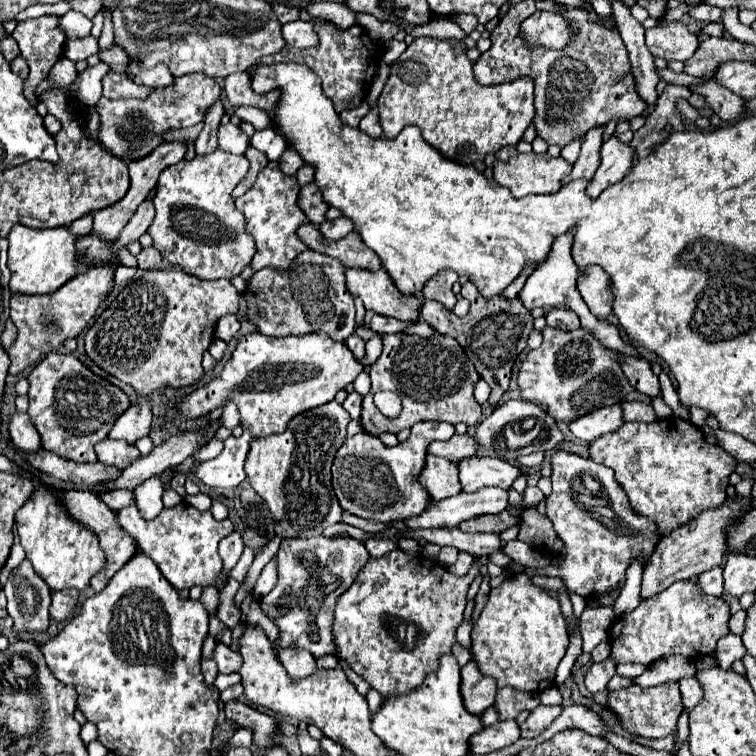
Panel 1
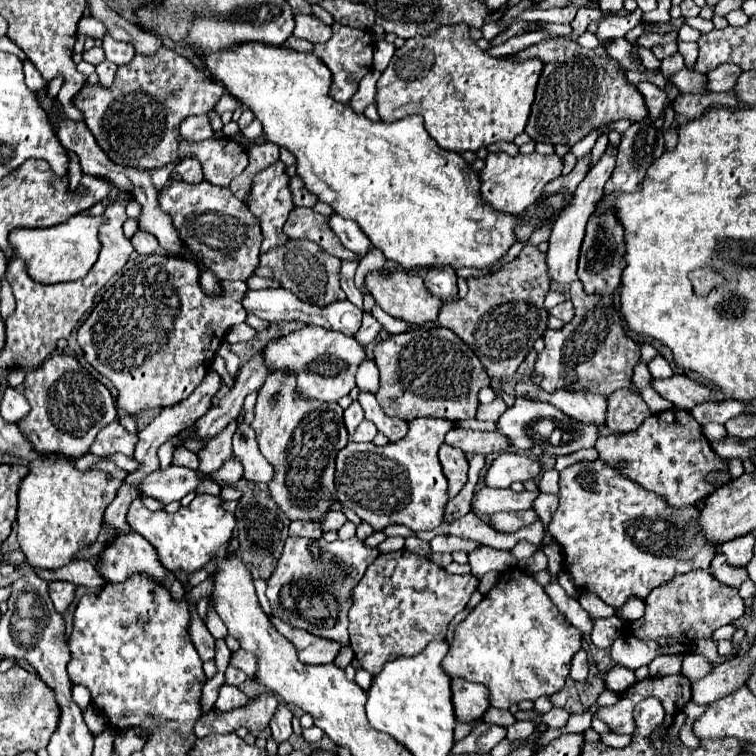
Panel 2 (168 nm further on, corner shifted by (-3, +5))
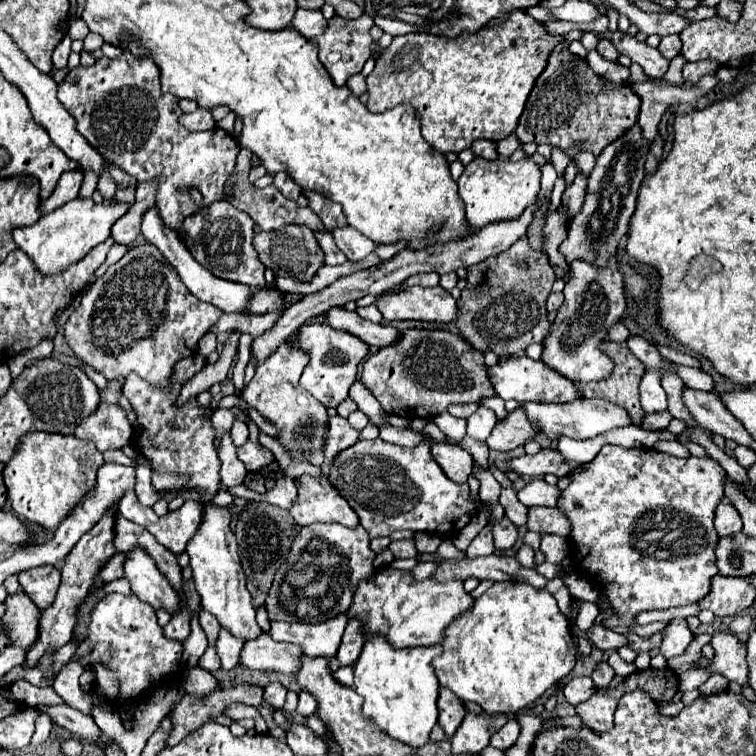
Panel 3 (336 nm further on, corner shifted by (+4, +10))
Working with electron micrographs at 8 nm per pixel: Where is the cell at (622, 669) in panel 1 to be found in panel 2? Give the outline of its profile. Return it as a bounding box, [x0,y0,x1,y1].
[648,655,682,677]

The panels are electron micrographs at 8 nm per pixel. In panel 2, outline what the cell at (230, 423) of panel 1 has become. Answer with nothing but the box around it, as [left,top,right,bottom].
[211,355,234,388]

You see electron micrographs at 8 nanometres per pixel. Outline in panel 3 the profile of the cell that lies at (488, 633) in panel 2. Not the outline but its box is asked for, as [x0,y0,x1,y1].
[433,582,575,714]

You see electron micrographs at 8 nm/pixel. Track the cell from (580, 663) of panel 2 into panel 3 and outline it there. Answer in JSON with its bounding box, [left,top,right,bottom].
[565,676,595,706]

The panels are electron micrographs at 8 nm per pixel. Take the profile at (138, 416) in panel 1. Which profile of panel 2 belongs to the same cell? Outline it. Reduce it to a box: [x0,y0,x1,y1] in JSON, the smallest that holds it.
[78,253,246,415]

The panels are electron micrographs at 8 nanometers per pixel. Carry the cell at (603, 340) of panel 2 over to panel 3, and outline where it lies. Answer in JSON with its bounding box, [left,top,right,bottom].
[541,260,625,382]

